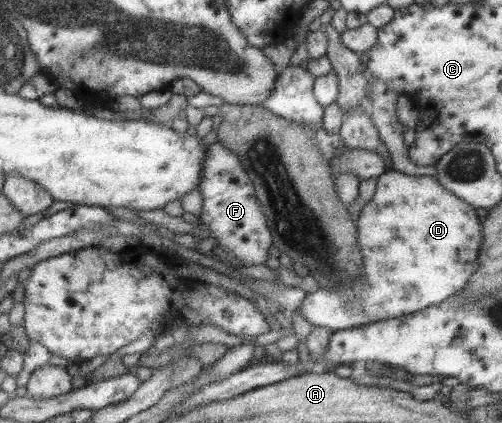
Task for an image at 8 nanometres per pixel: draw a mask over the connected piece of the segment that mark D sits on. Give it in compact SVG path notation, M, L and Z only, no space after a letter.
M388 169L376 177L375 189L356 220L356 242L362 253L362 285L348 290L318 288L306 294L298 308L292 310L292 314L298 314L304 322L337 331L410 314L437 305L458 293L478 266L476 256L482 233L476 211L470 204L446 191L436 178Z

